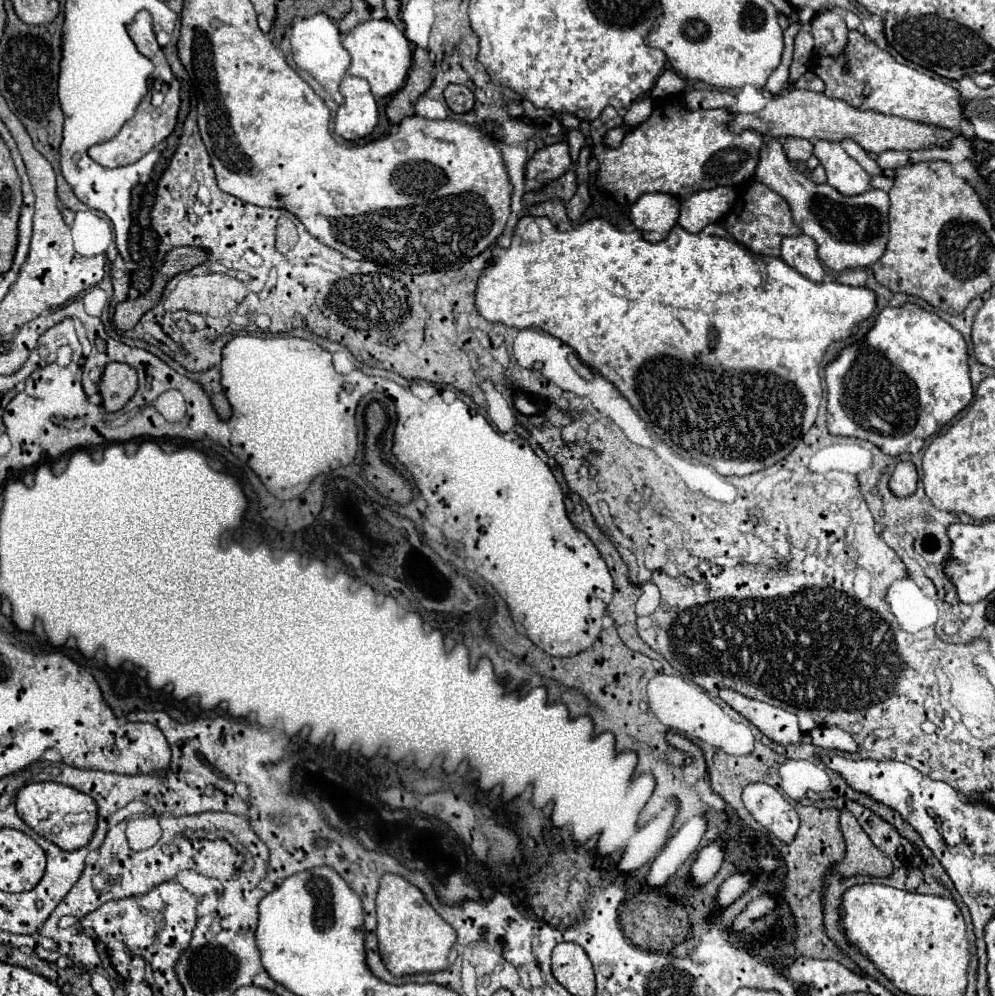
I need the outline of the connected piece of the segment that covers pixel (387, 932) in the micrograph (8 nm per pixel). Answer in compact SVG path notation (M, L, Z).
M387 873L379 881L377 893L377 941L383 963L393 975L411 975L421 971L443 971L449 967L449 951L457 941L455 929L427 903L423 891L403 879Z

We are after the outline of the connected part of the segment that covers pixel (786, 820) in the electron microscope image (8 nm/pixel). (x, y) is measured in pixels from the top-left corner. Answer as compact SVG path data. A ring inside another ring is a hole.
M751 783L743 789L747 811L777 839L791 843L799 829L799 817L791 803L767 783Z

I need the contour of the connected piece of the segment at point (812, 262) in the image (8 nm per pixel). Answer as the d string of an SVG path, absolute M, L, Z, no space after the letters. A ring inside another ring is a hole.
M807 235L787 237L781 243L781 259L811 281L823 281L823 267L817 259L817 245Z

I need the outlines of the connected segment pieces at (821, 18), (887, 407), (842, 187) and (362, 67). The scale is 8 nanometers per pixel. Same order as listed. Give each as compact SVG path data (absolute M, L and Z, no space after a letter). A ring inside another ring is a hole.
M825 9L817 13L811 23L811 35L815 39L815 53L817 55L831 55L835 57L847 45L847 25L837 9Z
M915 303L901 307L885 307L875 325L865 333L863 341L851 343L825 367L827 383L827 429L831 435L855 437L877 445L885 455L897 457L901 453L919 453L925 439L939 433L953 421L973 399L969 379L967 343L937 313L927 311Z
M815 141L815 157L827 171L827 183L843 195L861 195L869 191L869 173L851 159L839 141Z
M385 19L361 23L343 37L343 47L351 55L351 65L347 73L355 77L363 77L369 83L371 93L375 97L397 93L403 87L407 79L407 71L411 67L411 45L397 25Z

